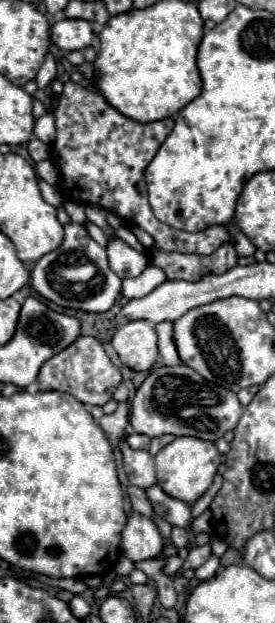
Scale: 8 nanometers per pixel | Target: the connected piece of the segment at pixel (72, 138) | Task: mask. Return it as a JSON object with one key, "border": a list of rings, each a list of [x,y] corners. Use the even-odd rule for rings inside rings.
{"border":[[[74,82],[64,84],[54,116],[58,136],[52,144],[52,162],[60,172],[60,190],[64,198],[88,206],[102,206],[104,210],[118,214],[122,220],[140,226],[156,240],[156,246],[162,252],[208,256],[230,240],[224,226],[214,224],[200,232],[184,232],[160,222],[150,208],[144,170],[172,132],[174,118],[150,124],[134,122],[110,106],[102,94],[86,90]]]}

